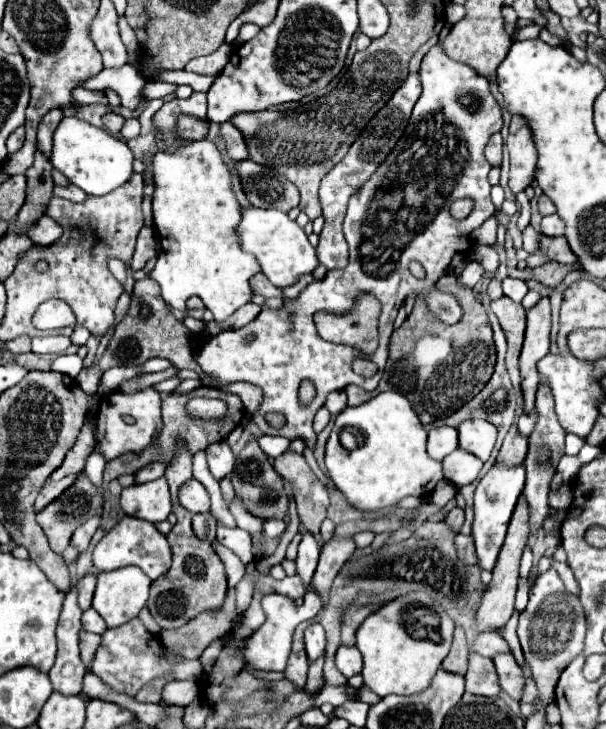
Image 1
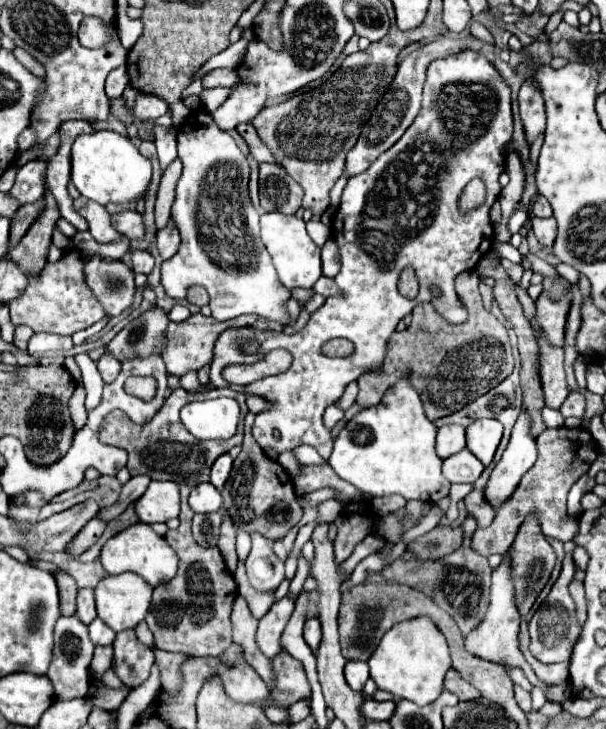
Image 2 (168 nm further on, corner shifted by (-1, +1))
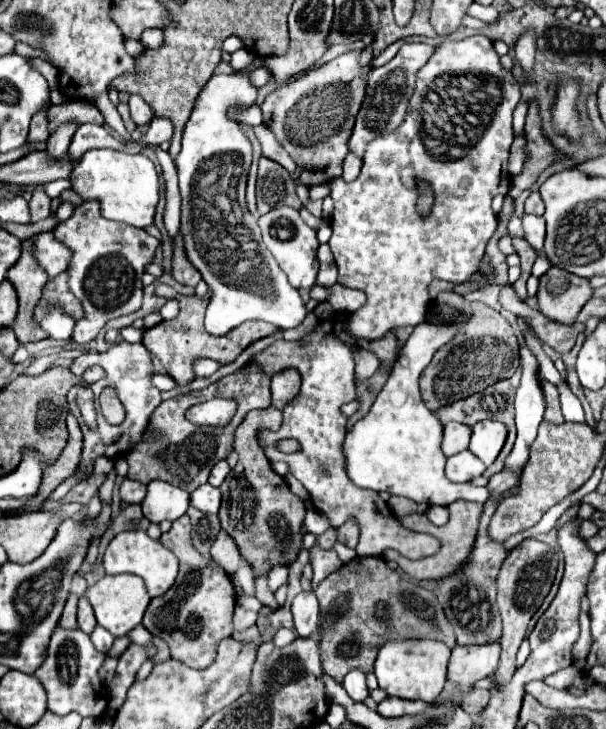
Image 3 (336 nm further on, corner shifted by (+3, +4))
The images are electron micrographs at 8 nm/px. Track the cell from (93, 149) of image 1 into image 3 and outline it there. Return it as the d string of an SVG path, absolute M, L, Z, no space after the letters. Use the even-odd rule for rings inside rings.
M112 148L88 150L72 168L70 184L82 200L100 202L102 216L110 220L126 222L136 228L146 228L154 220L158 204L158 174L154 164L144 154L126 154Z

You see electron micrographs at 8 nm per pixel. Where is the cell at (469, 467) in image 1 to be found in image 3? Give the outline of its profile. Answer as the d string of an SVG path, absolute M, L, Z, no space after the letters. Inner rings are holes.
M470 450L458 452L458 454L450 456L446 462L446 476L452 482L468 482L468 480L480 476L484 470L486 470L484 462L478 460Z

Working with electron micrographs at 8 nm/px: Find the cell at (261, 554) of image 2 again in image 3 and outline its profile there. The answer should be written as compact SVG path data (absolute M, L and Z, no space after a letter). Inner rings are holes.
M260 574L254 578L254 584L256 584L256 598L264 604L264 606L270 606L270 608L278 608L278 602L274 598L274 592L268 588L268 576L266 574Z

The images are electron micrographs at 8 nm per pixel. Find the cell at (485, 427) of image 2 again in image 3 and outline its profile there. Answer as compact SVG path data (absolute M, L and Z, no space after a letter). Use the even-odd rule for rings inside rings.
M480 420L472 426L472 438L468 450L478 456L486 466L490 466L506 440L506 426L496 420Z

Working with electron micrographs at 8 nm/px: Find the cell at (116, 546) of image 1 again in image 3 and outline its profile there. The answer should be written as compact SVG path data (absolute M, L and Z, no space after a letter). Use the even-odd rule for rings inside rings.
M144 530L142 532L122 532L118 536L114 536L104 552L104 568L106 574L136 574L146 582L148 594L154 596L162 596L176 578L178 572L178 558L174 556L174 552L170 552L166 546L162 546L162 542L152 540Z

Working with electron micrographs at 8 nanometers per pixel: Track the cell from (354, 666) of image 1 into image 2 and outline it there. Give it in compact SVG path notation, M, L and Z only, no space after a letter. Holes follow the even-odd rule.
M348 661L346 667L344 667L344 673L346 673L348 685L350 685L354 691L362 693L364 683L366 683L368 677L370 677L370 675L368 675L368 663L366 663L366 661Z

